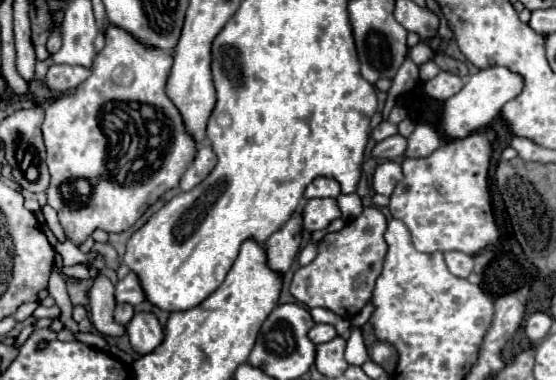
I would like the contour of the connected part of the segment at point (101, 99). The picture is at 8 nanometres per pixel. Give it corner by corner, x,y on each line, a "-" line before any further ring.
108,23
108,27
106,27
106,47
96,55
94,65
92,65
92,75
78,85
78,93
74,89
72,95
64,95
64,97
56,99
54,103
50,103
46,107
46,117
44,117
44,123
42,123
44,143
46,143
46,151
48,151
48,161
46,163
48,163
48,171
50,171
50,187
46,191
46,197
48,197
48,205
52,205
58,213
58,219
60,219
60,225
64,229
66,239
72,241
74,245
82,245
94,233
94,229
102,229
106,233
120,233
120,231
130,229
144,215
144,211
152,203
156,203
168,189
178,185
180,177
190,167
198,145
192,141
192,137
186,135
178,109
174,107
174,103
164,93
164,83
166,83
170,67
172,67
172,55
168,51
158,51
158,47
142,47
142,43
138,43
138,39
134,39
134,35
126,35
126,31
118,31
118,27

